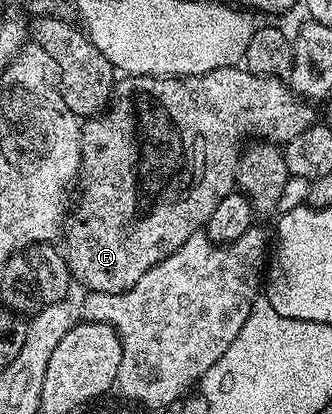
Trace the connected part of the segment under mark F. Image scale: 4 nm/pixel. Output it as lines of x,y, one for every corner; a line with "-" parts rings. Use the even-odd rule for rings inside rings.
225,65
220,67
216,71
208,71
204,75
196,75
195,77
132,77
127,76
125,78
126,82
121,82
120,92
117,94
116,103
111,104
109,108
105,110
101,115
97,117
89,118
82,125
82,168
80,170
80,189
82,185
82,206
78,209
78,218
71,220
69,224
65,226
64,229
64,256
68,267
70,268
70,273
74,277
75,282
80,286
81,284
85,288
84,290
91,293
123,293
131,289
136,283
140,283
140,279
144,279
144,275
152,267
156,267
164,259
168,259
168,255
172,255
180,246
187,241
187,239
194,233
199,232
205,226
206,220
212,215
212,211
216,211
216,203
220,203
220,199
224,199
228,194
235,192
236,186
238,184
238,160
241,159
244,146
247,143
253,142
255,139
258,141
269,141
271,143
289,143
292,139
296,139
296,135
300,135
304,131
308,131
316,123
316,117
314,117
314,109
309,100
303,99
290,88
289,84
285,80
276,77
261,77
255,73
250,72
249,69
245,67
239,67
238,65
-
138,89
138,105
134,102
133,93

